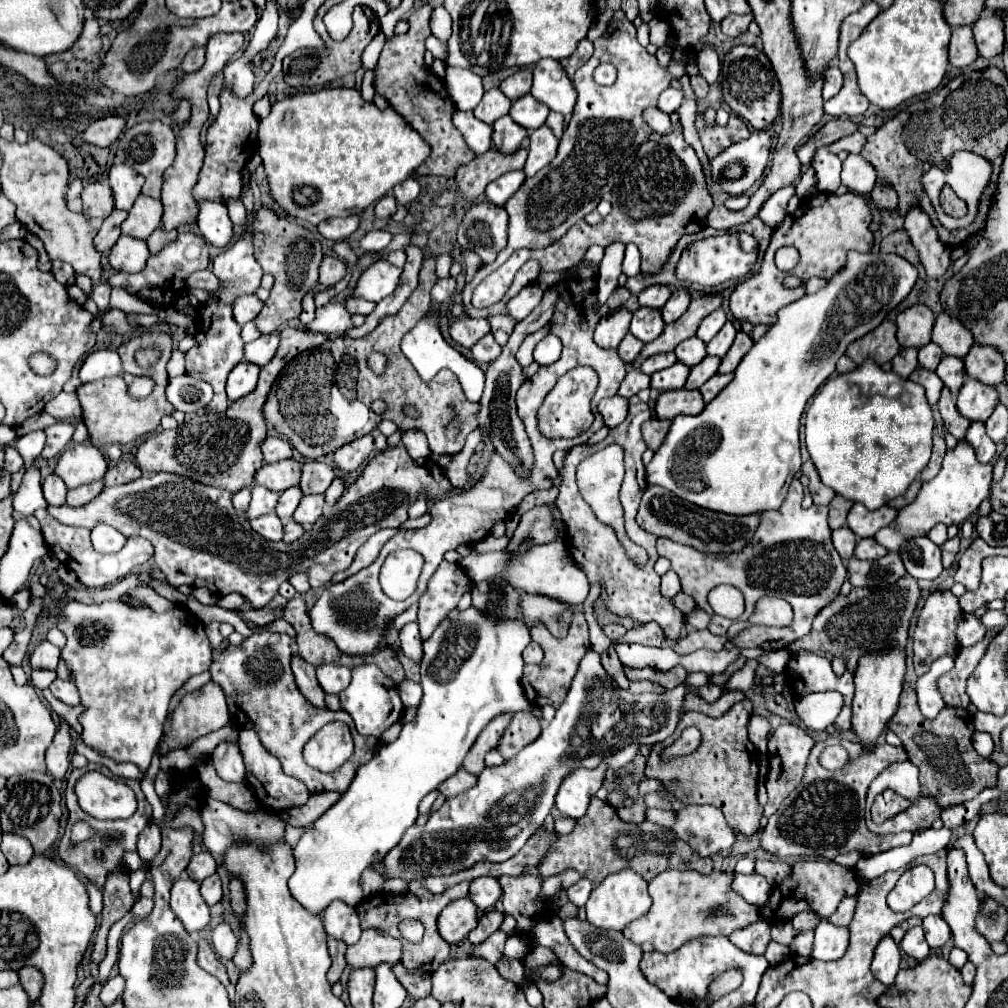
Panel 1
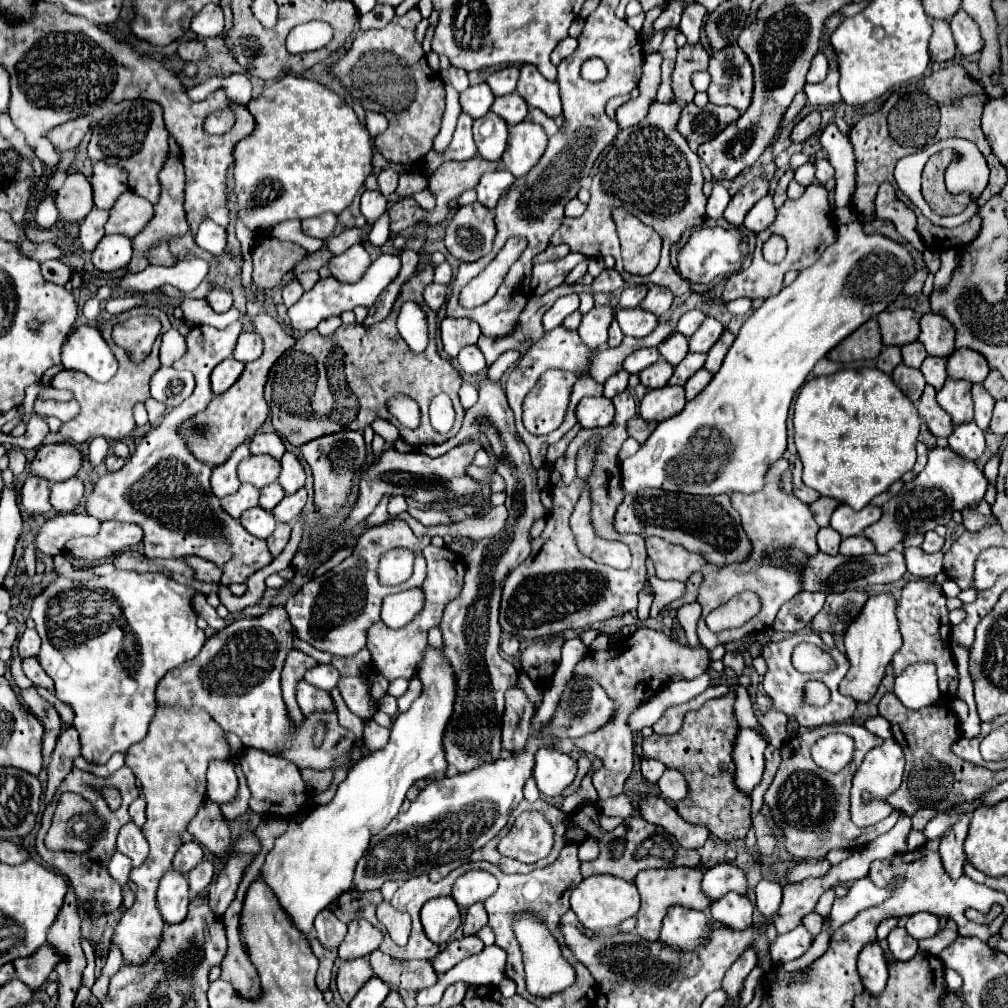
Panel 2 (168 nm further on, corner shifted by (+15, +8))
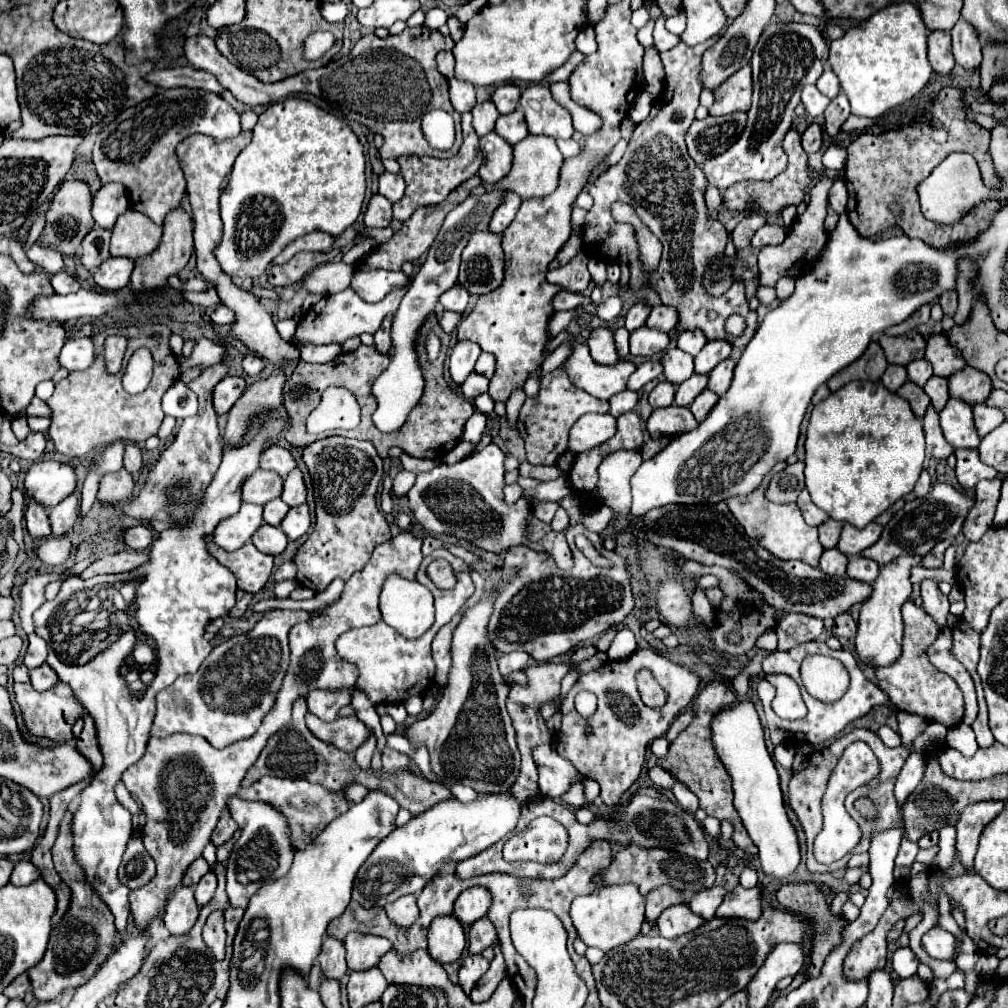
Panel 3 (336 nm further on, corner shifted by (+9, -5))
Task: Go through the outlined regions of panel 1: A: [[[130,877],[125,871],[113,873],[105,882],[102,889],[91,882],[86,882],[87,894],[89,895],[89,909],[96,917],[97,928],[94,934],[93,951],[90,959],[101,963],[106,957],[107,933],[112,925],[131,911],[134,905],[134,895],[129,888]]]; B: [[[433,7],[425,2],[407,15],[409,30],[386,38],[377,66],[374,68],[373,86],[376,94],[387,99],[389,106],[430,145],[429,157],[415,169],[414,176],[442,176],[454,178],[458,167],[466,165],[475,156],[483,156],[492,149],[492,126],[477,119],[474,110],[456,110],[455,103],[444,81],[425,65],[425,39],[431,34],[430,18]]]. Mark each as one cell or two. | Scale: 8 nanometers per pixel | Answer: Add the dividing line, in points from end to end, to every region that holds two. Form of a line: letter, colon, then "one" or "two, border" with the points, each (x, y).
A: two, border (102, 889), (102, 911), (98, 921)
B: two, border (455, 109), (452, 123), (461, 134), (467, 147), (475, 155)

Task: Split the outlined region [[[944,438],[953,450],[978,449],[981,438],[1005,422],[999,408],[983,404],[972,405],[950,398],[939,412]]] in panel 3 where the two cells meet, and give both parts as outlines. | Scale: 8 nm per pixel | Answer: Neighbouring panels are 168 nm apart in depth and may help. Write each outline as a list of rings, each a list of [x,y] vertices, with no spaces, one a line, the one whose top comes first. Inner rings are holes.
[[[950,398],[939,412],[939,422],[953,450],[978,449],[981,438],[974,426],[972,405]]]
[[[983,403],[973,406],[973,420],[980,438],[984,438],[994,428],[1005,422],[1005,417],[999,408],[994,408]]]

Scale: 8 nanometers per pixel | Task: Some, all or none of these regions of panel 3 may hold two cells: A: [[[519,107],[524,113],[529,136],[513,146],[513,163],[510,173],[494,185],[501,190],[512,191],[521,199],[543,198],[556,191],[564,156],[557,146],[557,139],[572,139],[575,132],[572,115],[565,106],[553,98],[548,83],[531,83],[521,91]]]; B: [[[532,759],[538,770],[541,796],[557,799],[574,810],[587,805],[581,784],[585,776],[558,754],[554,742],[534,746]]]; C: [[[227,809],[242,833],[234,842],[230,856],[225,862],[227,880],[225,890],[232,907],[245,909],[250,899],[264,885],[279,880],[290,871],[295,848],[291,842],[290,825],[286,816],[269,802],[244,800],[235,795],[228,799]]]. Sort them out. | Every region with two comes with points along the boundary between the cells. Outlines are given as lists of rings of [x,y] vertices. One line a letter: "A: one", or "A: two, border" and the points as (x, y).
A: two, border (529, 135), (545, 134), (550, 135), (555, 140)
B: two, border (580, 782), (576, 781), (572, 784), (558, 799)
C: one

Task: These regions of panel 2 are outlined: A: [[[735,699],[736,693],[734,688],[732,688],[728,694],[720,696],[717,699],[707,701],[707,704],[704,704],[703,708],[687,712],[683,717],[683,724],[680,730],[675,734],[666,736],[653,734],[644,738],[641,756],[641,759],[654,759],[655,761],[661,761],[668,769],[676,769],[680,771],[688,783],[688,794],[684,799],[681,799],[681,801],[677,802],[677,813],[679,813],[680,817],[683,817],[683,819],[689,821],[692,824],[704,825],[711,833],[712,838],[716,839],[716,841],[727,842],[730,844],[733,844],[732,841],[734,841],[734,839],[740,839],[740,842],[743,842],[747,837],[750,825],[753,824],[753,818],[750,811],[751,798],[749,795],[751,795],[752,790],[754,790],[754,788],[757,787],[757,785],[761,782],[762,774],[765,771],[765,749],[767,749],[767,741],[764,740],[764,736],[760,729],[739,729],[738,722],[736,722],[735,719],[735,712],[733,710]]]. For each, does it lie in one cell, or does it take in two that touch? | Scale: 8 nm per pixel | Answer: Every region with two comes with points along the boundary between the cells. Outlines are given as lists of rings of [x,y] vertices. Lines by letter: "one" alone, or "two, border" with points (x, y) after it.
A: two, border (739, 729), (731, 754), (735, 764), (734, 783), (748, 795)

